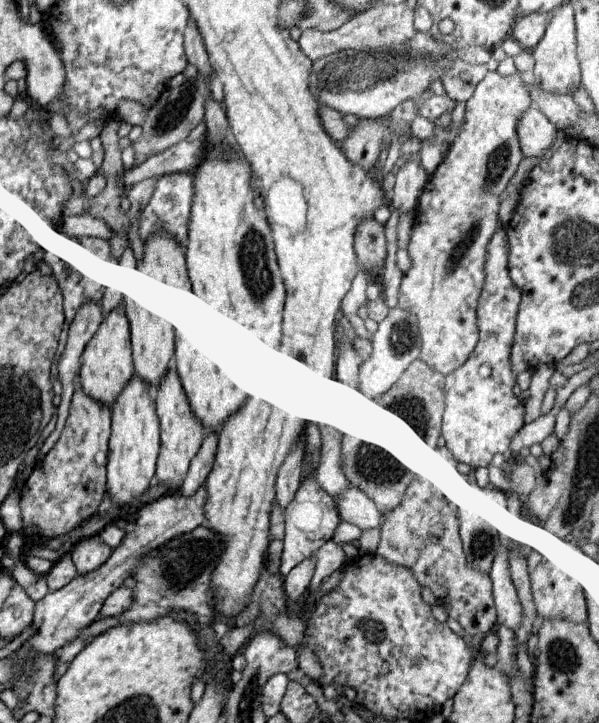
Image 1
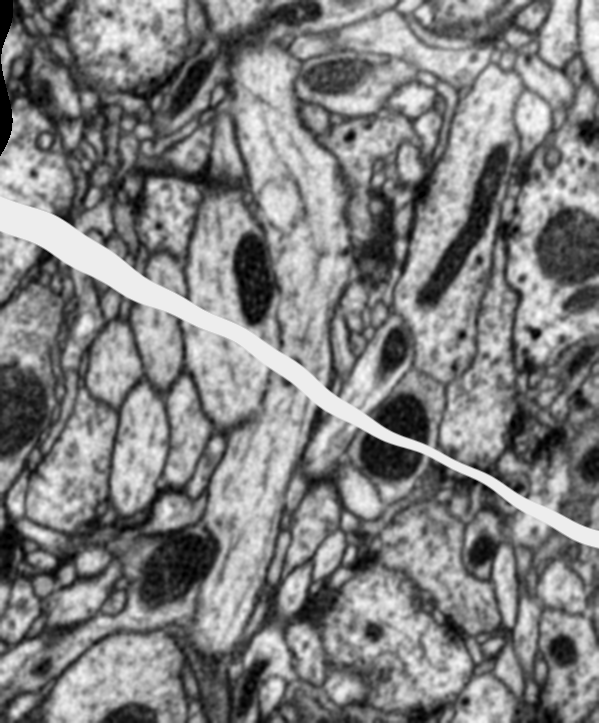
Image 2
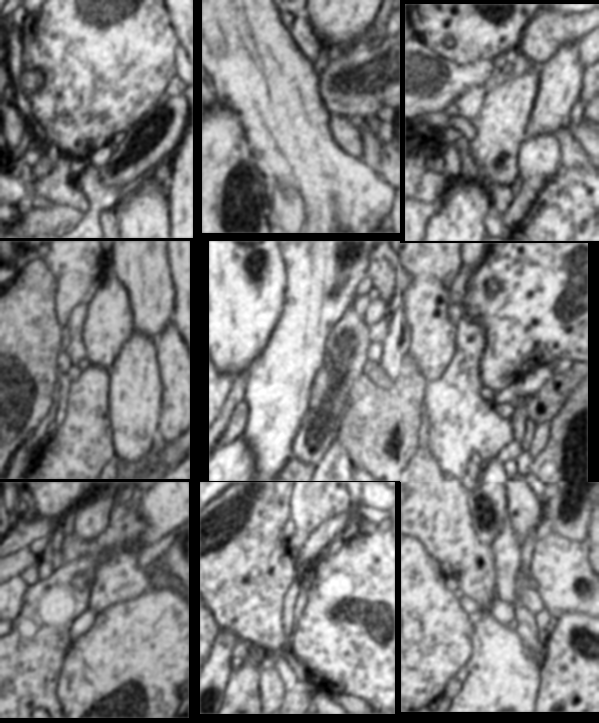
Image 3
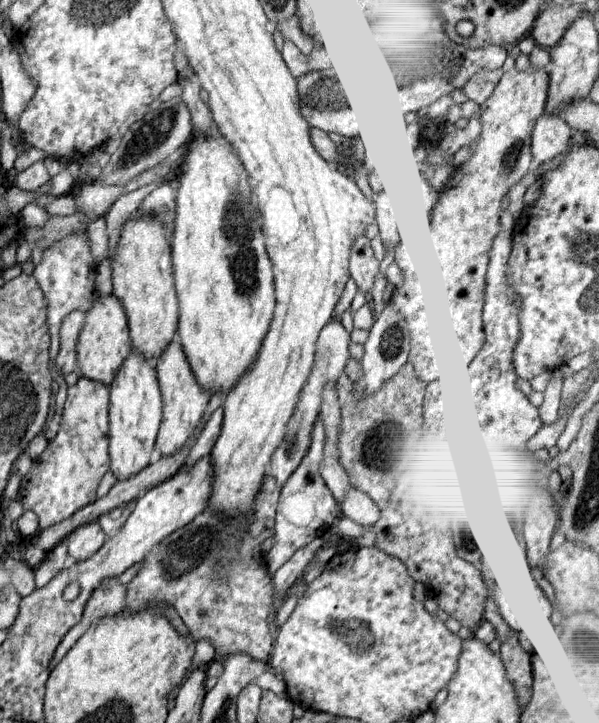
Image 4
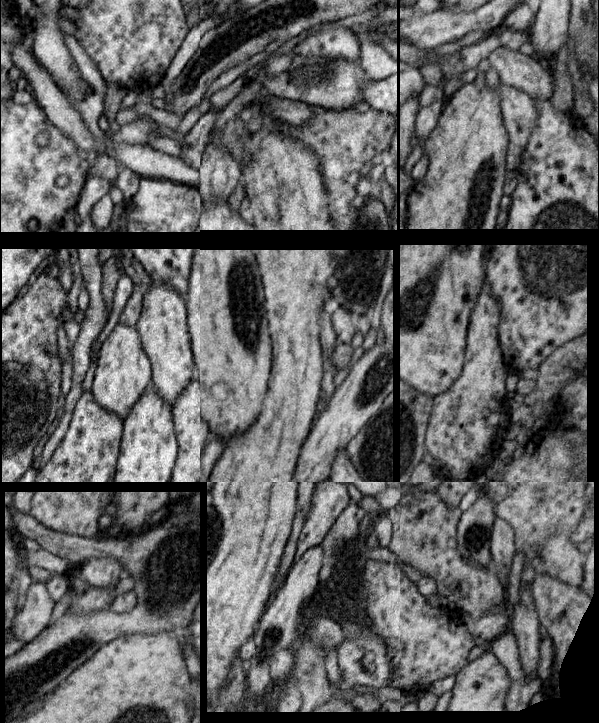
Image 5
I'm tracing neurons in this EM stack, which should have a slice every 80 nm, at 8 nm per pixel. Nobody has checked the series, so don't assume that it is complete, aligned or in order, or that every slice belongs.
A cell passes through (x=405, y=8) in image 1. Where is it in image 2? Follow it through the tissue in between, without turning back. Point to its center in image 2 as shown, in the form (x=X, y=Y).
(x=387, y=34)

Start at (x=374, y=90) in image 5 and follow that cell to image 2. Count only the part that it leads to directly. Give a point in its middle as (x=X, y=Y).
(x=414, y=100)

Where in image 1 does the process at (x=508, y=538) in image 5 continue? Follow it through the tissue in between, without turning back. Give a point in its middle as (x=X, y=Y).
(x=510, y=612)

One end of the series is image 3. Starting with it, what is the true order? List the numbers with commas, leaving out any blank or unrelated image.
3, 4, 1, 2, 5

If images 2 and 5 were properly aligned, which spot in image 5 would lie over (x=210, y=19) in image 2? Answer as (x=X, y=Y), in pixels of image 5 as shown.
(x=200, y=21)

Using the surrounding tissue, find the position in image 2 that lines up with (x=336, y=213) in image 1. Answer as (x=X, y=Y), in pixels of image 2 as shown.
(x=336, y=211)

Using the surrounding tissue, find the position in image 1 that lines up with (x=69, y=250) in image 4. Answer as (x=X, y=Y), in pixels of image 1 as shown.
(x=96, y=235)

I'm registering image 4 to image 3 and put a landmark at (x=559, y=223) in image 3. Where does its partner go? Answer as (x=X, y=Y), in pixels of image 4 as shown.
(x=569, y=214)

